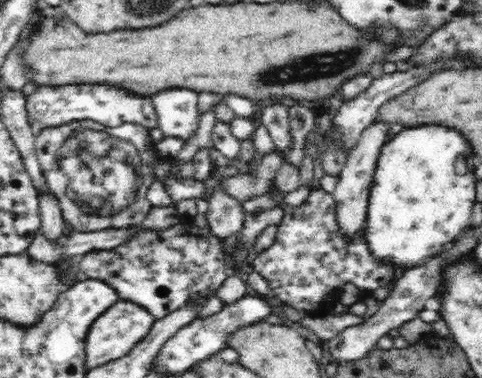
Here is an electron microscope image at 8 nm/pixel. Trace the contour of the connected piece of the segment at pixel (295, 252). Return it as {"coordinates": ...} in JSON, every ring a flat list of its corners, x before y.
{"coordinates":[[273,180,273,187,271,187,271,191,269,191,270,198,275,202,277,207,283,210,282,220,278,223,277,226,277,234,275,235,275,241,265,249,265,251,261,251,261,253,256,253,256,257,253,261,254,270,257,271,260,275,267,279,267,283,269,283,269,287,272,289,273,295,275,295,278,301,282,301,287,303,291,307,297,309,302,313,313,313,318,312,321,308,320,305,323,301,335,301,337,299,338,289,341,285,345,285,345,283,351,283,360,289,363,295,371,295,372,292,376,291,378,288,387,288,388,286,393,286,393,282,395,279,395,270,392,267,382,265,381,263,375,261,369,250,367,249,366,243,364,239,353,239,353,241,345,241,342,238,342,235,338,232,338,227,335,221,335,202,332,194,325,192,322,189,311,189,307,200,301,206,289,206,283,199,284,193,279,193,277,189,275,189,275,181]]}

